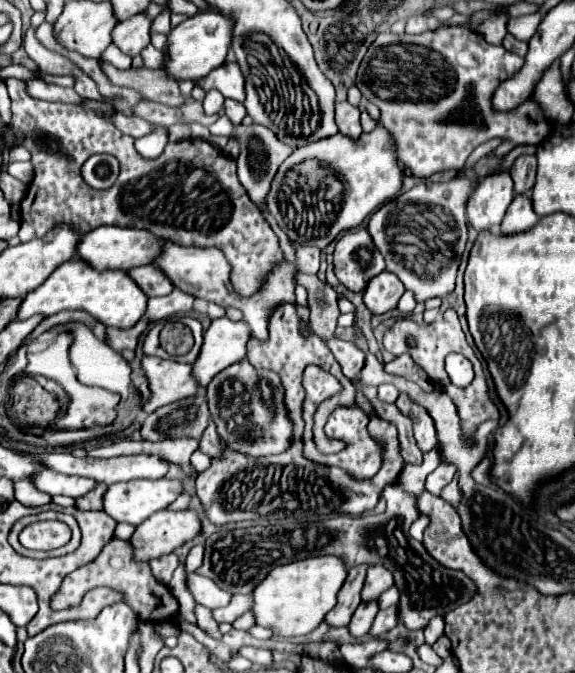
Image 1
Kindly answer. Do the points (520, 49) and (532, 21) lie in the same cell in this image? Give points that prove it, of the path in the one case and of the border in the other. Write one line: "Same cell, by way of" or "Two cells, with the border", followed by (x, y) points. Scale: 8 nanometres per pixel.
Two cells, with the border (507, 32), (510, 32), (512, 35), (515, 35), (518, 39), (521, 39), (522, 41), (528, 42)

